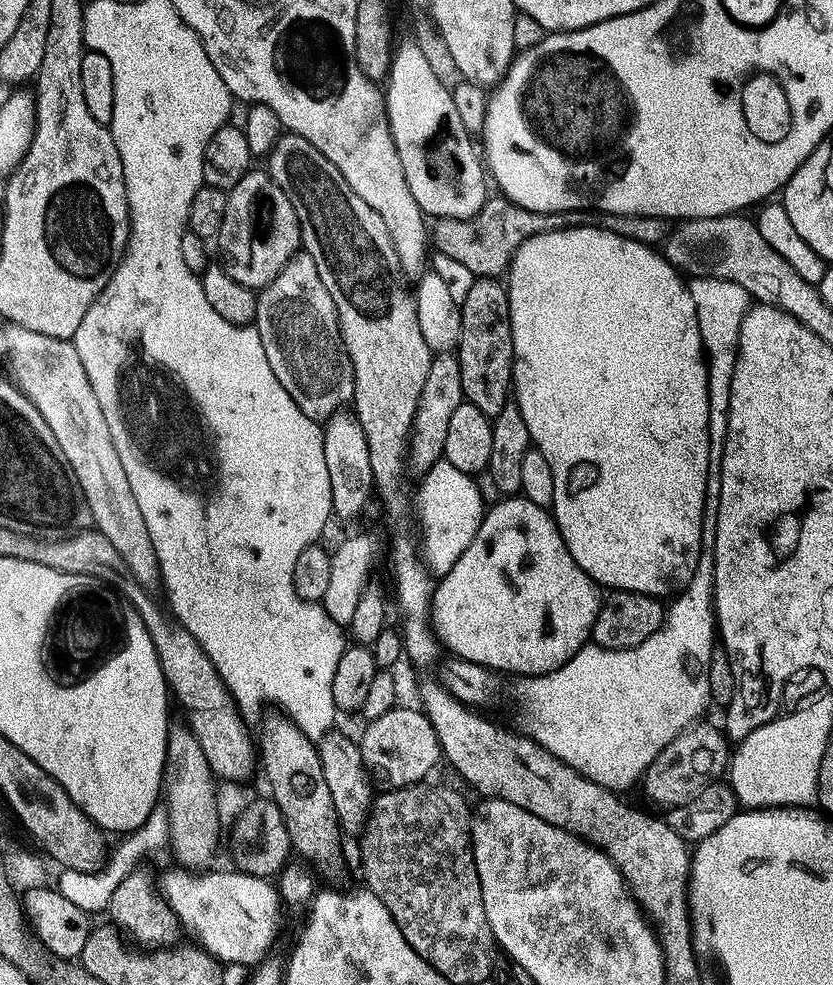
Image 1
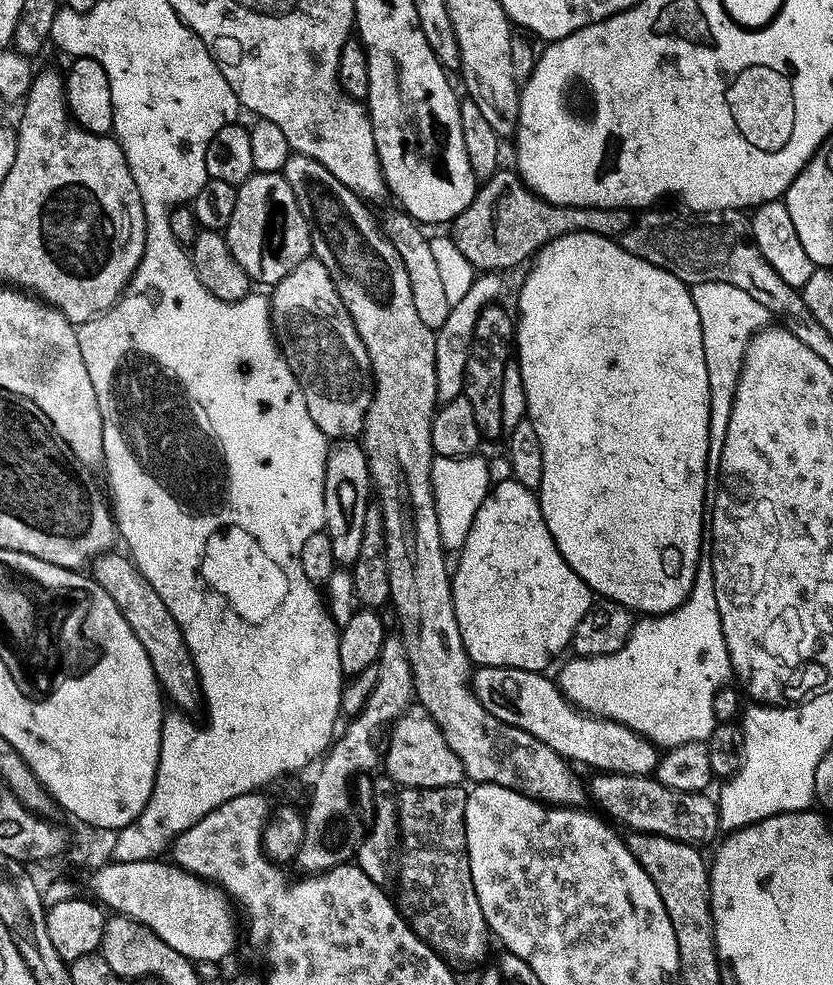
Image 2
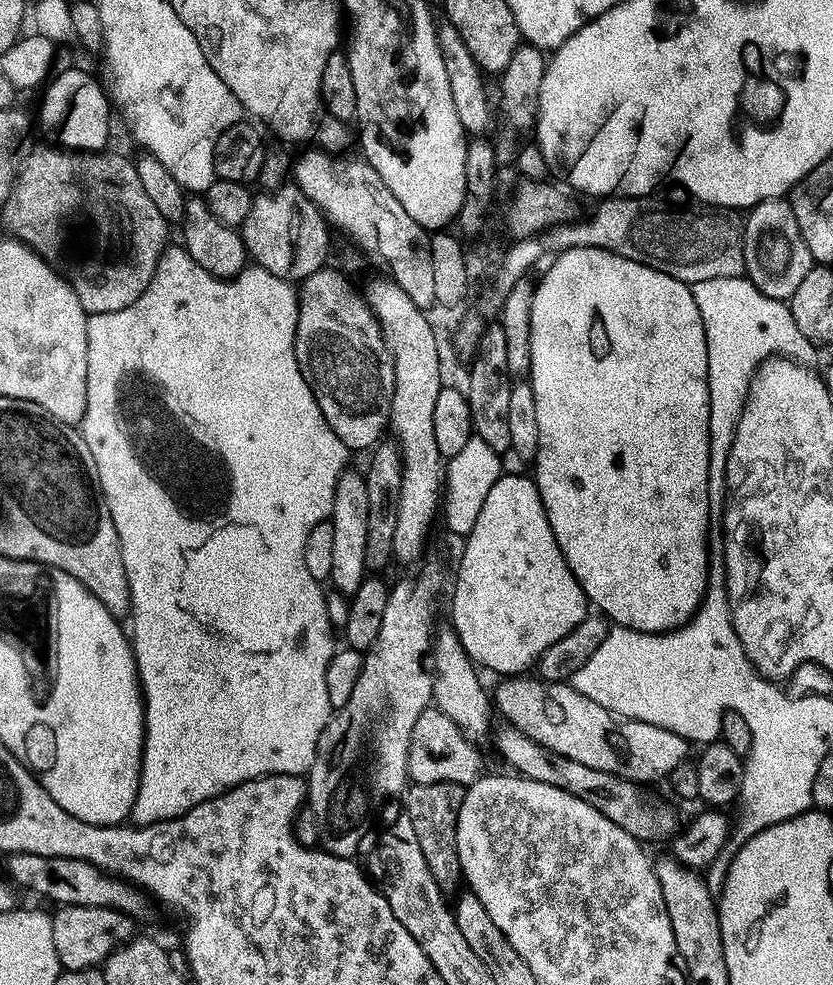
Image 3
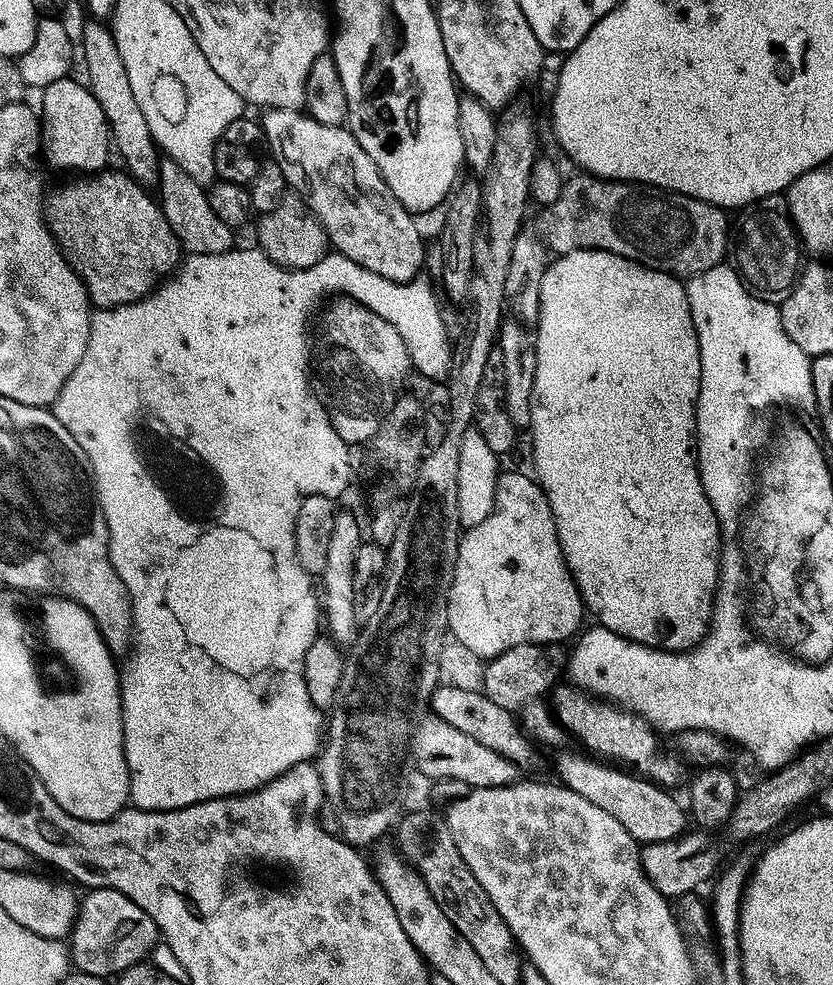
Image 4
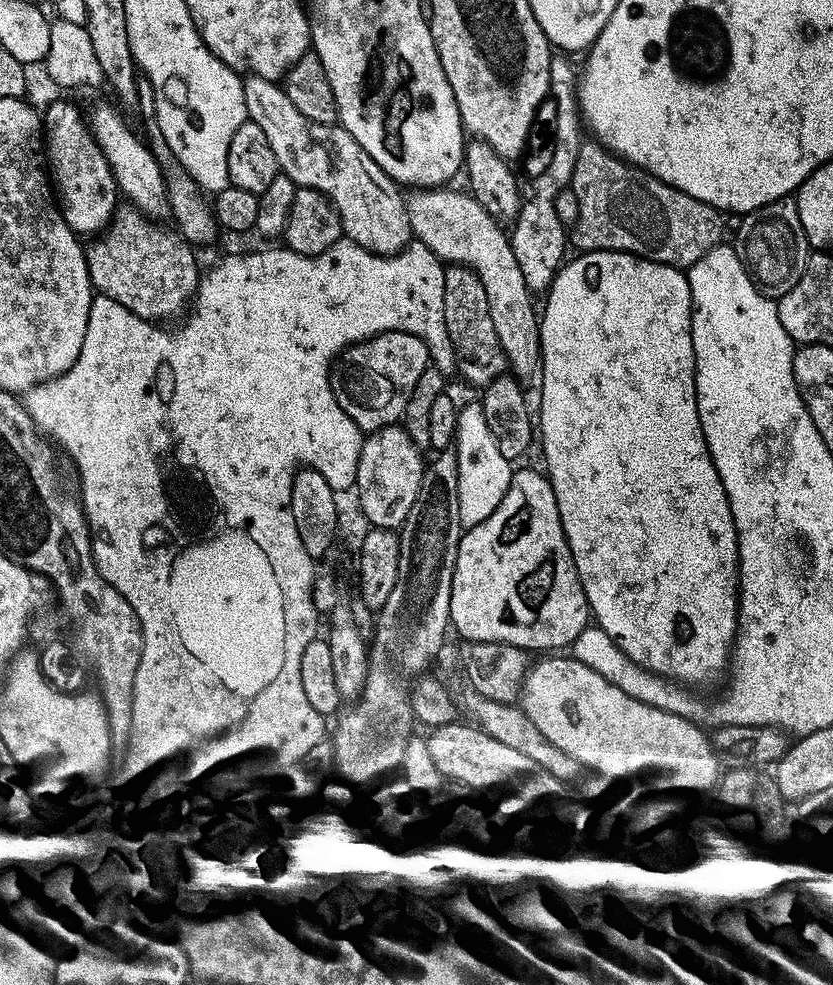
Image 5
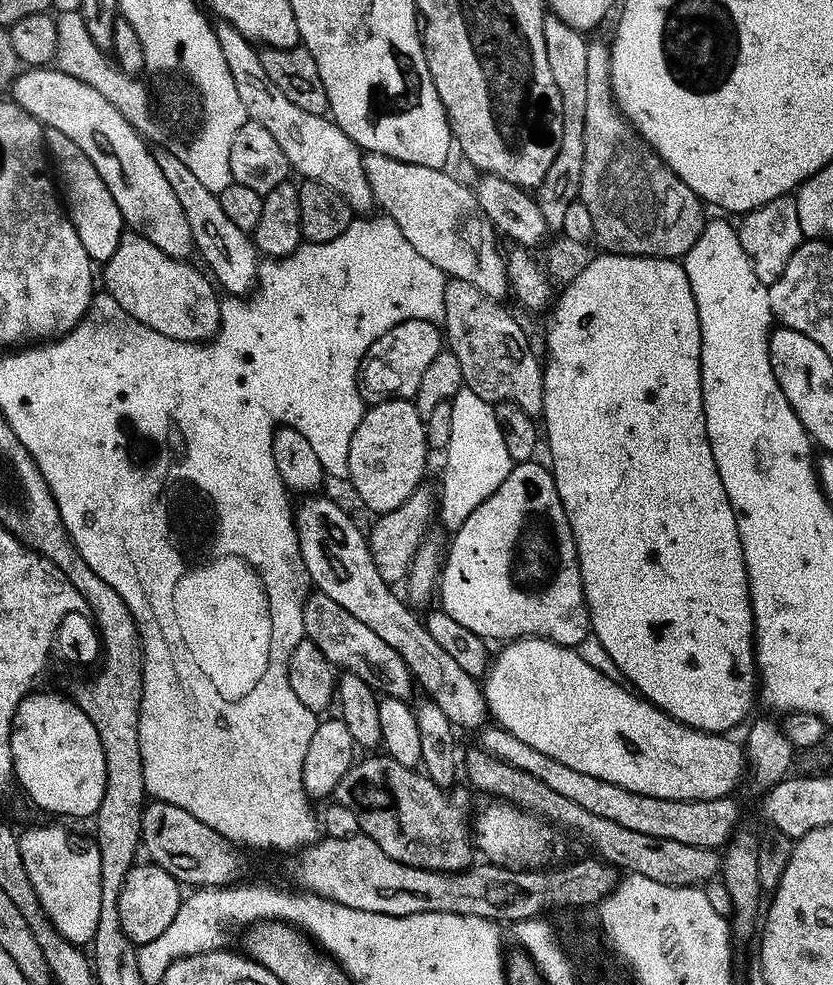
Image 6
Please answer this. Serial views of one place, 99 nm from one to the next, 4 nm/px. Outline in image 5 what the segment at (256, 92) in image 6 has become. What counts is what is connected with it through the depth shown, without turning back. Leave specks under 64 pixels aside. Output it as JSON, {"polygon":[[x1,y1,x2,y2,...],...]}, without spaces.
{"polygon":[[249,75,244,80,244,97,248,119,262,126,266,139,270,142,270,150,274,150,274,158,278,158,281,173,301,189,313,188,320,192,316,194,329,200,340,216,340,227,347,239,366,250,377,252,379,256,391,256,401,251,413,239,405,199,396,194,398,188,392,177,380,169,378,162,374,162,374,158,370,158,370,154,366,154,366,150,362,150,362,146,358,146,356,139,340,127,339,123,323,124,306,118,306,114,302,114,302,110,298,110,298,106,290,102,277,81,261,76]]}

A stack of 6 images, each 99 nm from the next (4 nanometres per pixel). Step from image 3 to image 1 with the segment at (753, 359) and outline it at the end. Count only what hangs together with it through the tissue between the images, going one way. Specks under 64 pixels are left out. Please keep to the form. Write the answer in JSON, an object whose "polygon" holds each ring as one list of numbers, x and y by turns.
{"polygon":[[698,276,687,281,690,290,690,298,694,298,694,306,698,314,698,330,702,334,704,343,704,355,708,366,708,444,713,450,723,449,728,433,728,407,730,406,730,390,732,389,732,375,736,365,736,351,740,345,740,327,742,318,748,313,750,297,738,282,723,280,722,278,710,278]]}

